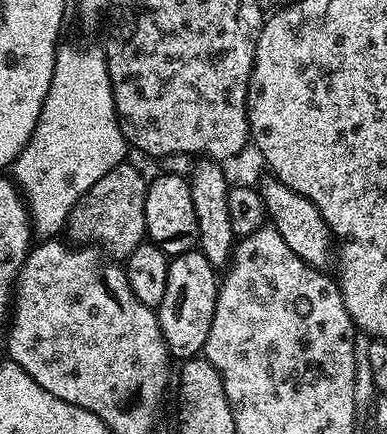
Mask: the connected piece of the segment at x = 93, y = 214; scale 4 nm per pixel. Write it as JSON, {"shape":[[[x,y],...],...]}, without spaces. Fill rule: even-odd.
{"shape":[[[124,163],[113,167],[109,175],[101,175],[93,187],[73,207],[69,222],[69,233],[75,237],[92,237],[92,242],[98,243],[108,254],[116,258],[125,259],[138,246],[144,244],[147,237],[147,224],[145,223],[145,199],[147,198],[148,178],[143,178],[143,173],[135,165]]]}

